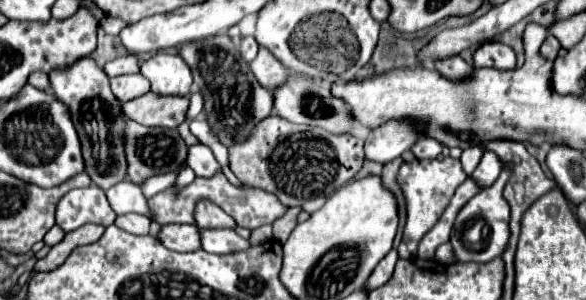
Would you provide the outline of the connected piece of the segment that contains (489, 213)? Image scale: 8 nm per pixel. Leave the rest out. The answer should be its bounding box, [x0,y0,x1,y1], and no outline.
[451,171,511,263]

